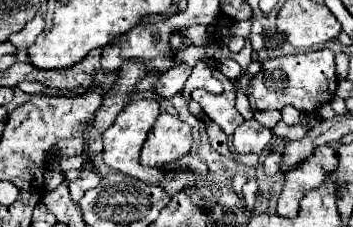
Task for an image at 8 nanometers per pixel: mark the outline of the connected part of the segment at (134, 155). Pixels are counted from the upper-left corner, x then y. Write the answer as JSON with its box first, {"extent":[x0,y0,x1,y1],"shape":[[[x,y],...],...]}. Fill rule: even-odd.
{"extent":[103,99,161,185],"shape":[[[135,99],[131,101],[115,119],[115,123],[103,133],[103,161],[105,165],[109,165],[111,169],[119,171],[119,173],[125,173],[133,179],[139,179],[147,185],[157,185],[161,181],[161,171],[157,169],[147,169],[139,163],[139,153],[141,153],[141,147],[147,139],[147,133],[149,129],[153,127],[155,119],[159,115],[159,103],[155,99]]]}

